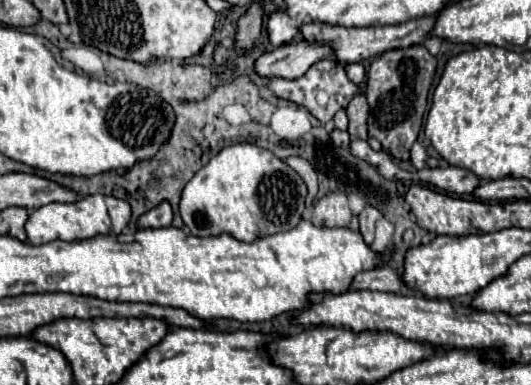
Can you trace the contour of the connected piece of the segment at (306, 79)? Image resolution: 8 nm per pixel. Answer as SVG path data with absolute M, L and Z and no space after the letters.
M321 60L317 64L313 64L309 68L309 72L301 78L295 78L295 80L287 80L287 78L271 78L267 88L277 96L277 98L283 98L283 100L291 100L295 104L301 104L305 106L319 122L329 122L333 120L333 114L339 110L339 108L347 108L349 100L355 96L357 92L357 86L347 78L343 66L335 60Z

